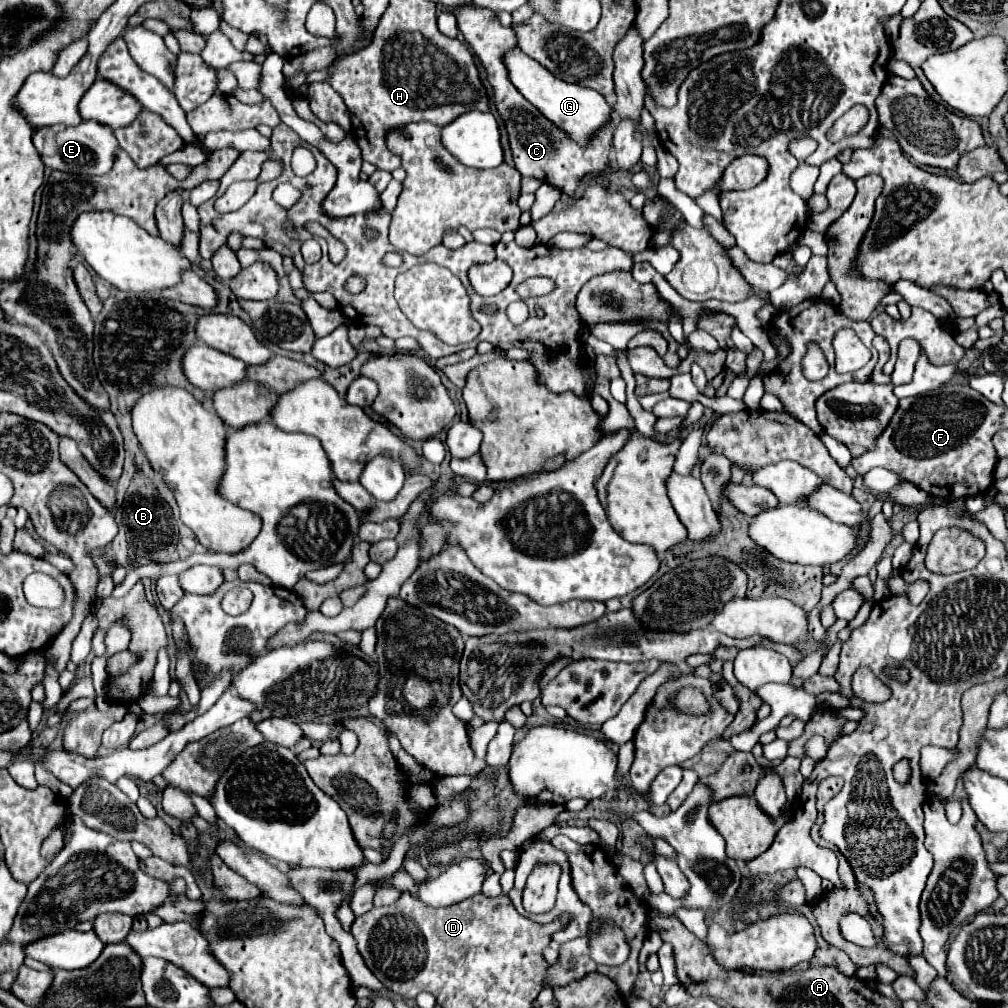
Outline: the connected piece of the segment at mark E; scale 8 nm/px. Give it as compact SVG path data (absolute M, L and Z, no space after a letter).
M84 121L74 127L64 127L64 125L40 127L34 131L32 141L48 169L70 171L70 173L88 173L88 175L104 175L106 171L110 171L114 163L114 151L118 149L118 141L114 139L112 129L96 121Z

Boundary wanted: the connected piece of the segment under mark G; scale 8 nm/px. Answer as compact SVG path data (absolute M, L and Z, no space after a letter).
M518 47L510 49L504 53L504 63L508 69L508 77L510 83L552 123L556 123L558 127L562 127L562 131L566 131L576 143L584 145L590 141L590 137L594 135L594 131L598 131L598 127L602 123L606 123L610 119L612 109L608 107L608 103L604 101L604 97L588 87L582 85L574 85L574 83L566 83L562 79L556 79L546 67L542 67L538 61L530 59L526 53L522 53Z

